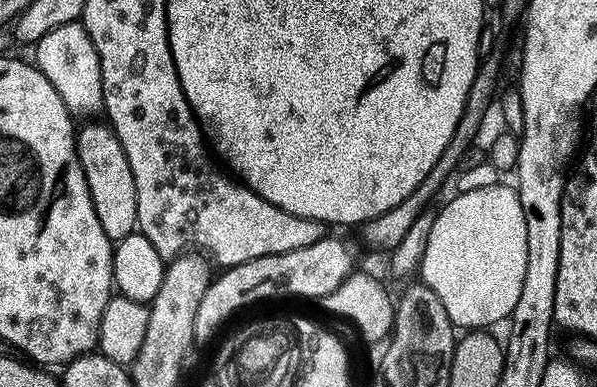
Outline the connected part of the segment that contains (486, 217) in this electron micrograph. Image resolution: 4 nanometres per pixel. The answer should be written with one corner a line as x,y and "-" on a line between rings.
499,184
488,188
476,188
463,194
455,193
453,197
454,199
446,207
443,205
439,209
438,218
432,226
431,235
428,236
427,250
423,252
423,258
420,263
421,281
428,288
432,288
432,292
436,292
436,296
444,304
450,321
454,323
455,327
461,328
466,332
478,332
483,328
494,328
490,326
496,325
497,322
503,321
505,323
511,317
513,309
516,308
520,290
524,285
525,265
528,264
528,232
525,228
525,212
518,199
518,191
513,185
505,186
505,184

